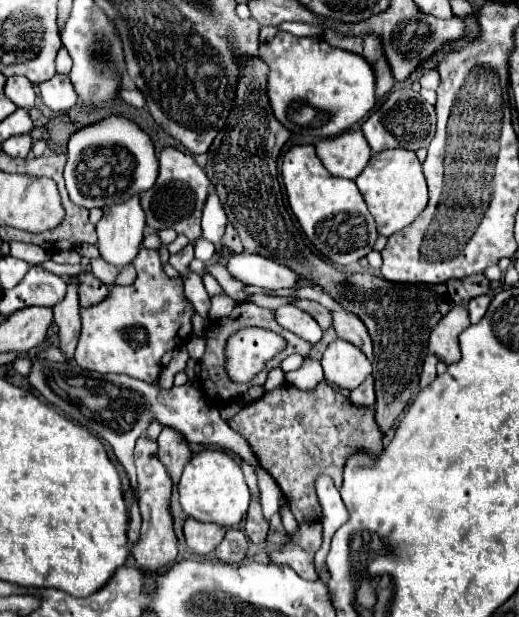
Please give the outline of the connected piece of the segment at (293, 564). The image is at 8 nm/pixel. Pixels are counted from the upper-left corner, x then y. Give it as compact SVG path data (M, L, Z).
M301 523L295 539L297 543L291 541L281 551L271 551L271 561L289 565L299 577L307 581L317 581L317 573L313 567L313 555L323 543L321 523Z

